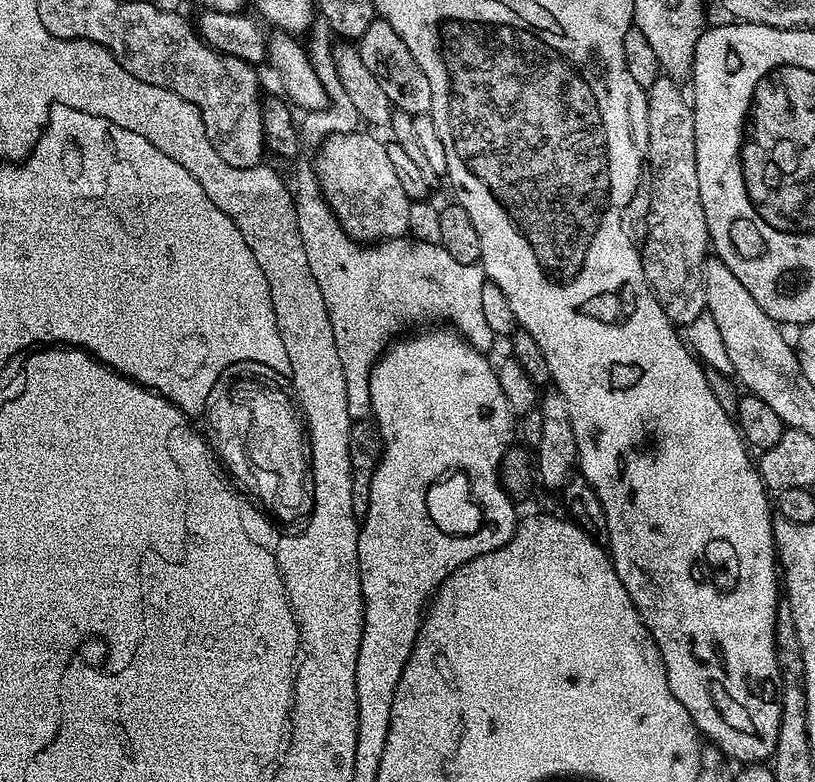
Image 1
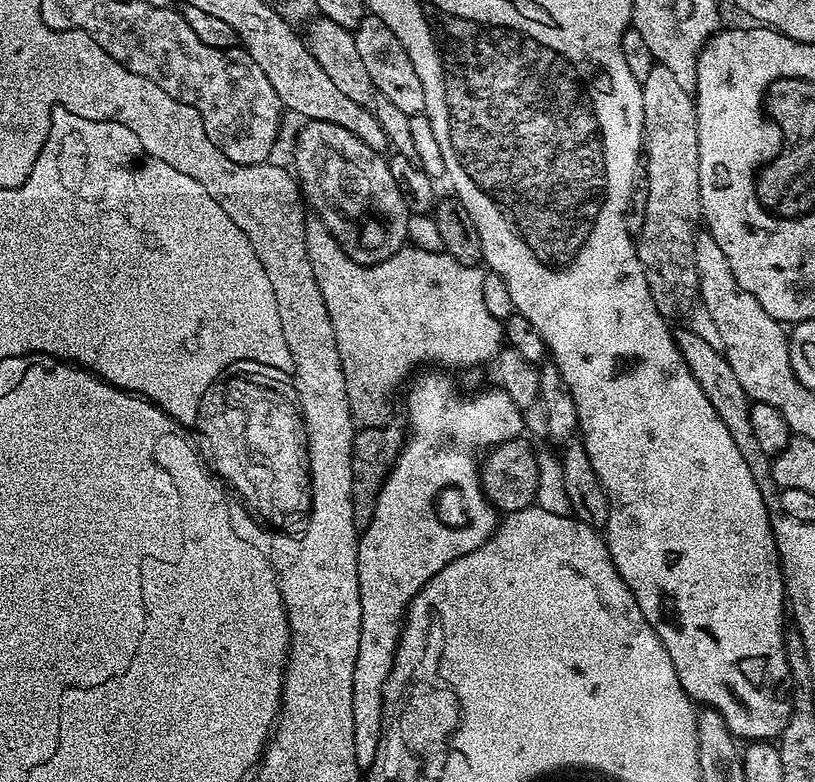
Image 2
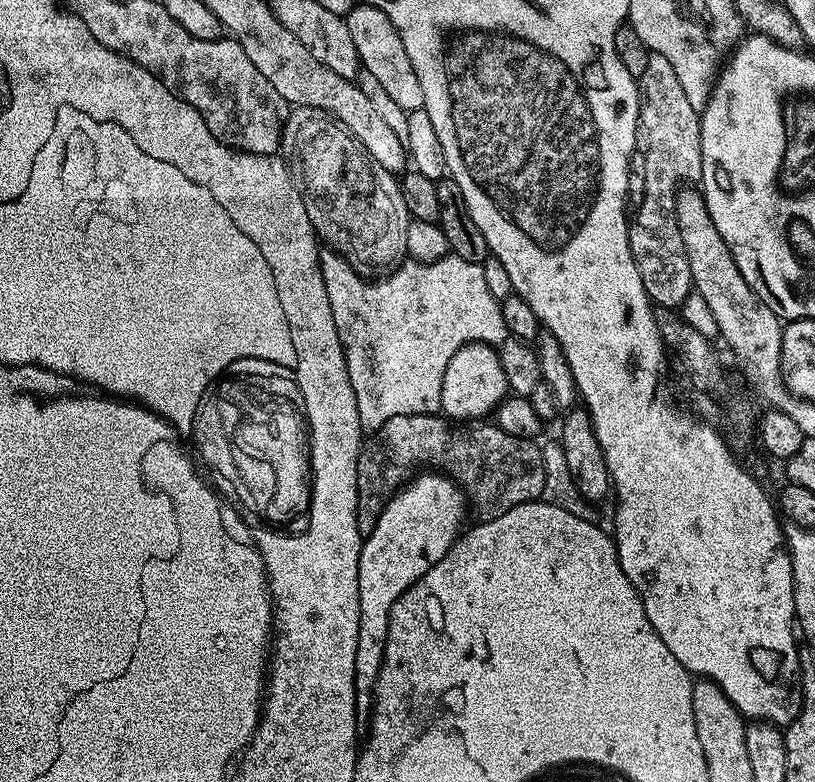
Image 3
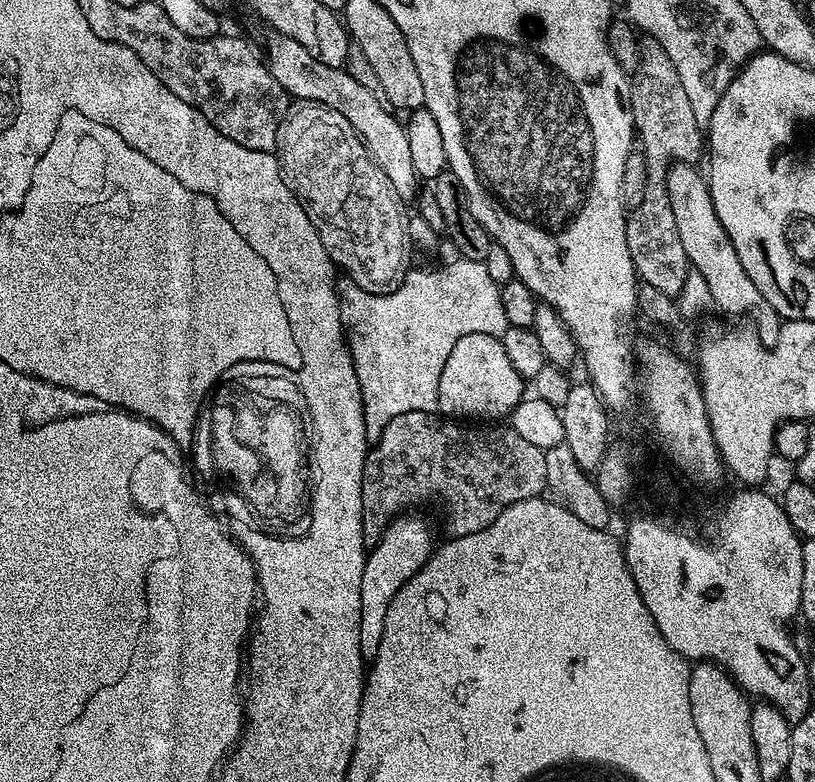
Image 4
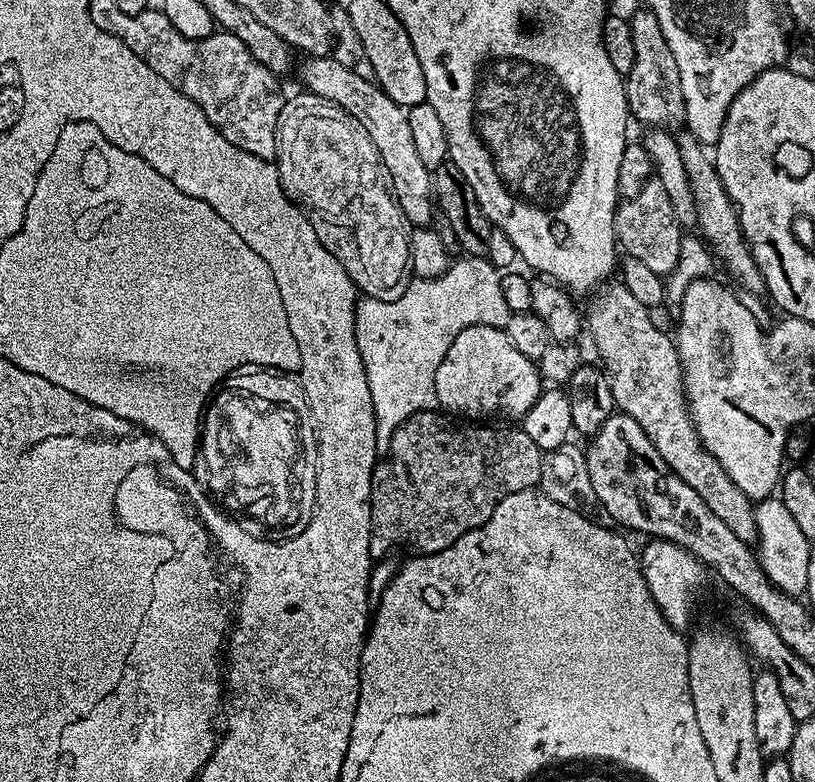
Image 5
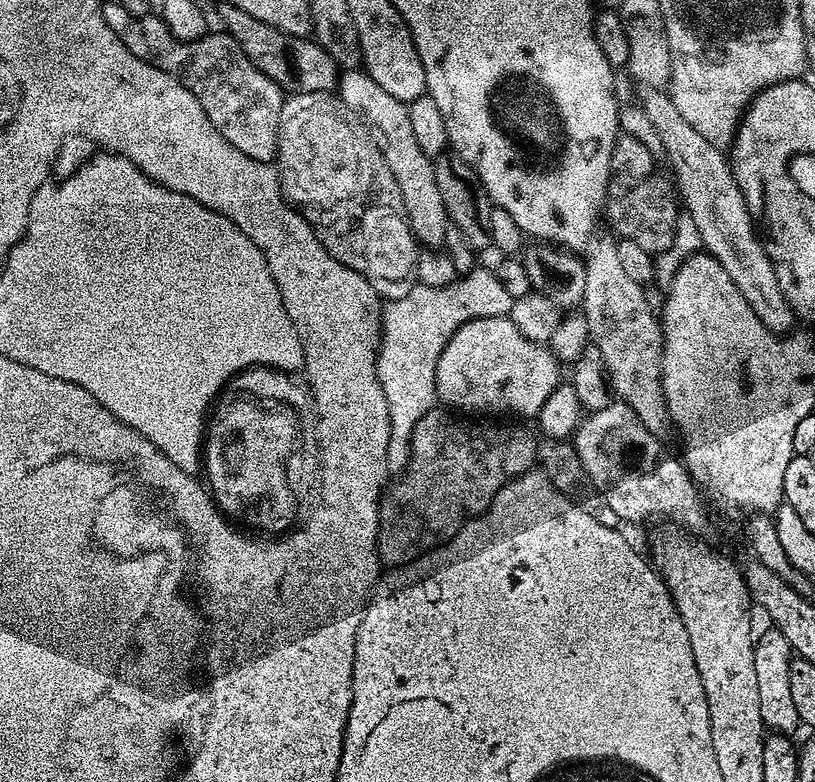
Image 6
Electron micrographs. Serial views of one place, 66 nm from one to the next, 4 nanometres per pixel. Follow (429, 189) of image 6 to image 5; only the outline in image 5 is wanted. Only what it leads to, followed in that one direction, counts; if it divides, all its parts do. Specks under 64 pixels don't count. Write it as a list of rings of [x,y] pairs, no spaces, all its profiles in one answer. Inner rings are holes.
[[[314,56],[303,61],[304,69],[300,76],[304,79],[303,87],[315,96],[326,98],[338,106],[342,106],[362,126],[366,126],[366,134],[370,134],[370,142],[378,146],[378,154],[382,154],[382,162],[392,179],[392,189],[396,201],[400,204],[402,214],[408,219],[409,225],[428,226],[434,220],[434,176],[422,166],[419,155],[414,147],[408,113],[394,98],[387,96],[379,84],[361,78],[346,70],[338,61],[328,56]]]

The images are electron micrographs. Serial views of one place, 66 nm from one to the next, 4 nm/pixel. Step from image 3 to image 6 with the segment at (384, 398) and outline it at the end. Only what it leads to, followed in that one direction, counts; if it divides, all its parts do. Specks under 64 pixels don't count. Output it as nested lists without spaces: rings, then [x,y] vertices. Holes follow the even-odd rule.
[[[477,266],[444,288],[417,283],[402,298],[391,301],[382,312],[382,341],[376,373],[388,403],[392,439],[407,441],[416,423],[437,407],[436,367],[450,338],[466,322],[491,316],[508,316],[513,297],[506,294],[491,267]]]

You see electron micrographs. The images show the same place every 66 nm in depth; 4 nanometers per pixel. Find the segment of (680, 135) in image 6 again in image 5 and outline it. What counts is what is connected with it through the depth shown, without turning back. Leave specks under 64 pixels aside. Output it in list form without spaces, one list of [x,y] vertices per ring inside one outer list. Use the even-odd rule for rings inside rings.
[[[691,134],[679,137],[679,145],[682,154],[683,165],[689,176],[689,184],[693,190],[696,203],[696,226],[701,237],[706,241],[709,249],[714,253],[715,259],[745,288],[748,294],[760,294],[765,291],[764,279],[758,270],[758,262],[754,262],[752,247],[744,239],[744,232],[740,229],[740,219],[736,213],[736,207],[726,194],[722,186],[720,176],[716,173],[716,165],[713,157],[706,153],[705,145],[695,140]]]

